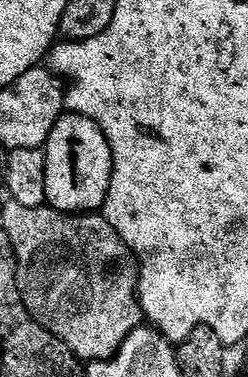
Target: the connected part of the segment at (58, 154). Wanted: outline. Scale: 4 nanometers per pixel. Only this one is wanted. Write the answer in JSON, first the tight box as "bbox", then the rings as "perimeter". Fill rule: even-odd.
{"bbox":[44,113,114,214],"perimeter":[[[63,113],[52,128],[44,149],[46,152],[46,200],[50,207],[65,214],[93,214],[101,211],[108,196],[114,165],[112,148],[100,127],[83,114]]]}

